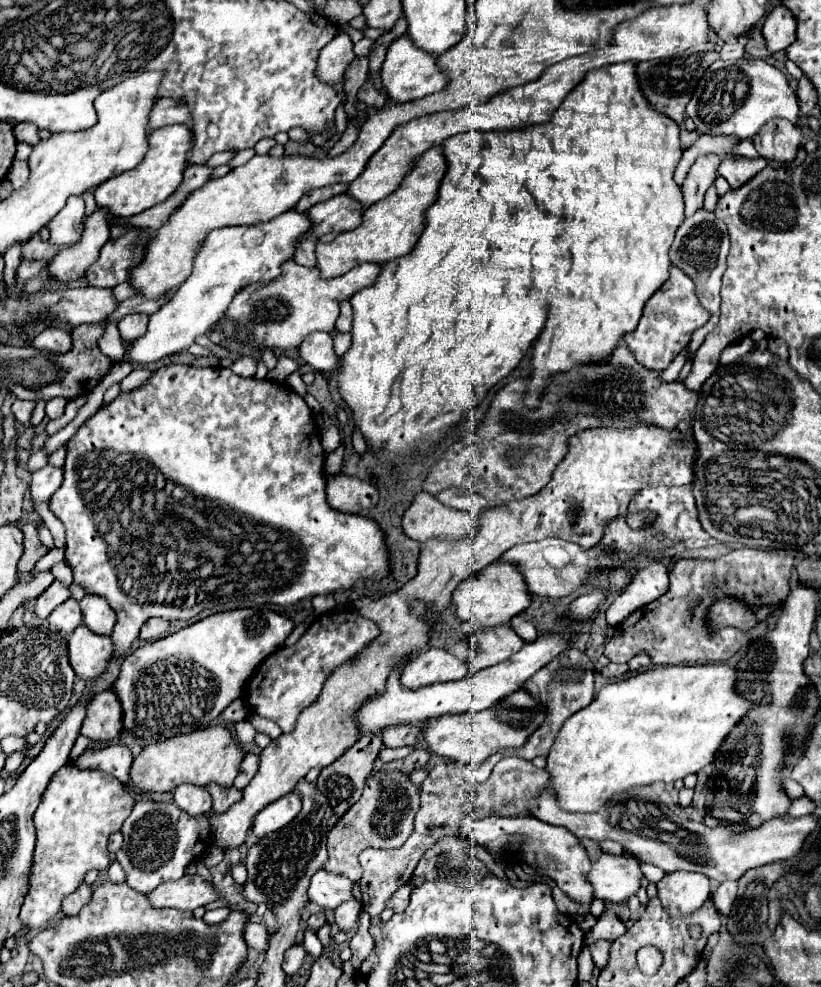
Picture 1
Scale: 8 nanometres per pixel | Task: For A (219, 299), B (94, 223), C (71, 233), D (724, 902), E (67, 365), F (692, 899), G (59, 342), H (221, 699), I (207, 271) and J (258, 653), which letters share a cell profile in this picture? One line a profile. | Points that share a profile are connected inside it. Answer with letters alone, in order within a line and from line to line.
A I
B
C
D
E
F
G
H J

